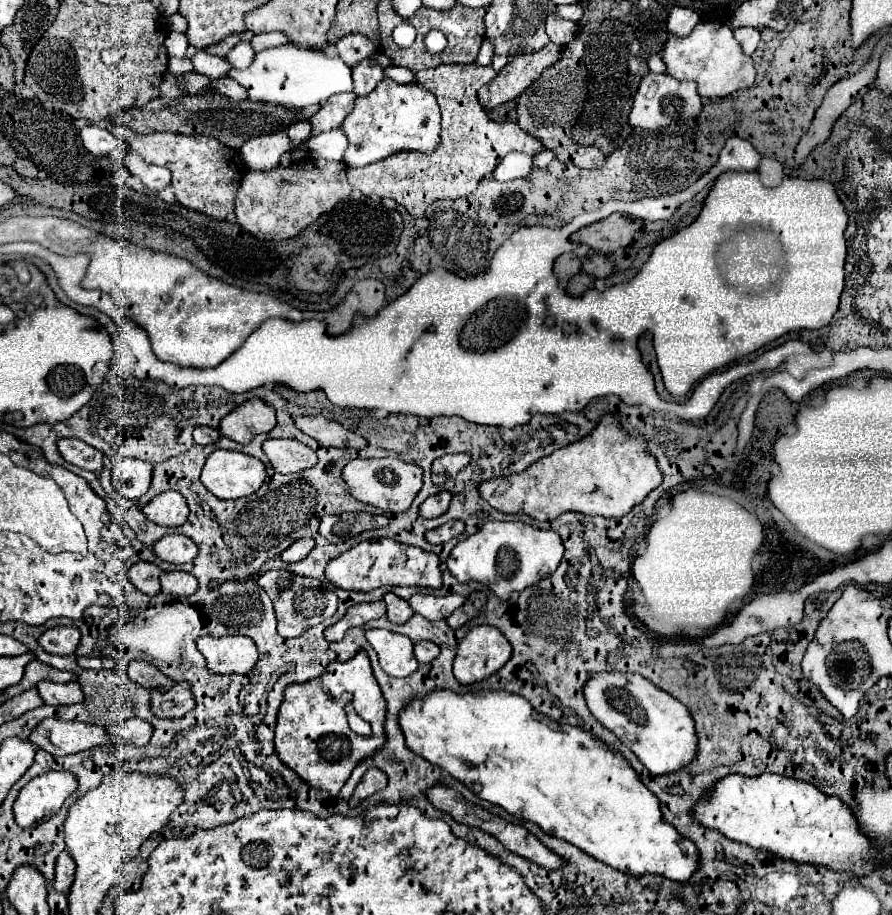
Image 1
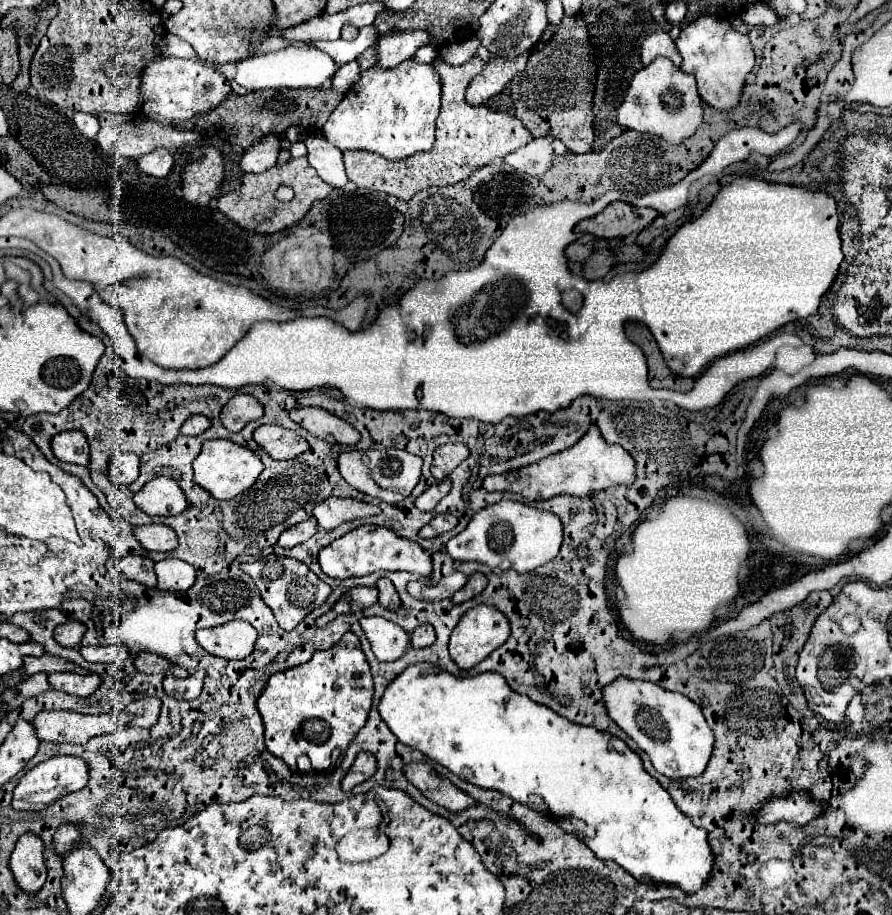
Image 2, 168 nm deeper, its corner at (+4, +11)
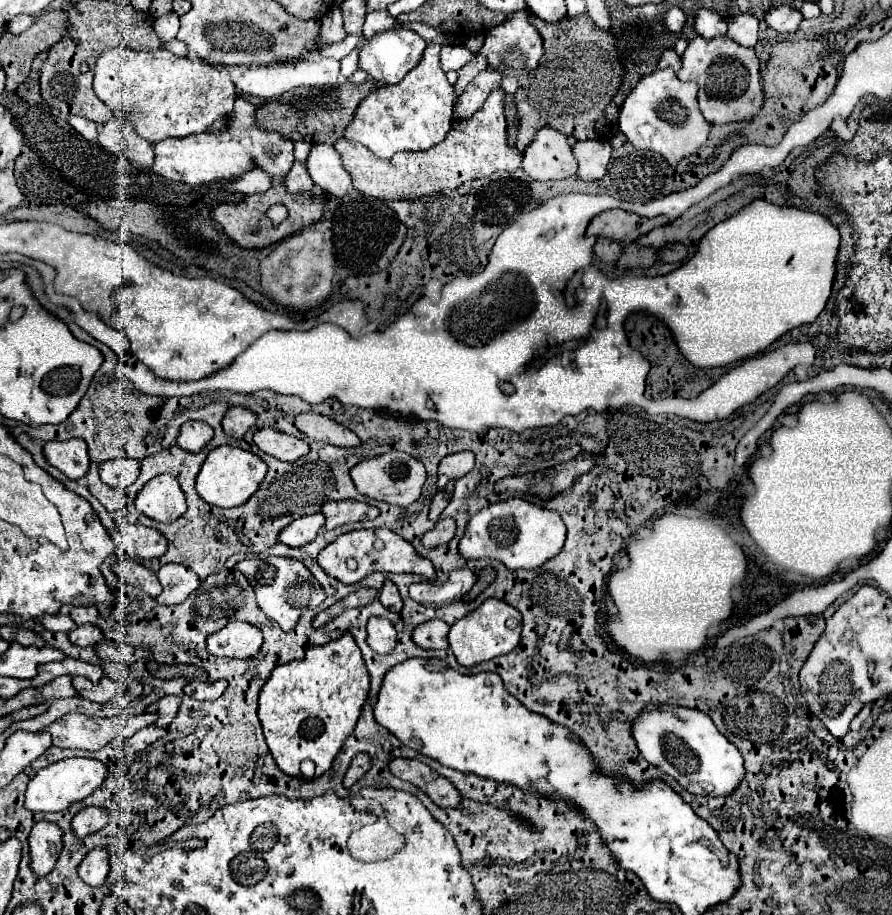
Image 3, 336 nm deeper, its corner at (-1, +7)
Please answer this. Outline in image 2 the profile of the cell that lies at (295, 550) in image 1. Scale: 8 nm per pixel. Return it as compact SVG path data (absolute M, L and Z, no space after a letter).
M310 516L304 522L300 522L300 524L288 528L288 530L284 530L282 536L278 538L278 544L282 548L294 548L294 546L306 542L310 536L314 536L316 528L318 528L318 522L314 520L314 516Z

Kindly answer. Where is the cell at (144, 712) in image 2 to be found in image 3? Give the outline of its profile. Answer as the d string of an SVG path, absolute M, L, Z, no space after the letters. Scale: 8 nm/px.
M165 696L157 702L157 722L155 726L167 728L171 724L171 720L175 718L179 710L179 698L177 696Z

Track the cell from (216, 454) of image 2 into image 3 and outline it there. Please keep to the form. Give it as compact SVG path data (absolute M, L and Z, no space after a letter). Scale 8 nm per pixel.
M219 446L209 452L201 466L201 472L197 476L197 492L207 504L219 508L235 508L245 504L253 496L259 482L265 478L265 472L267 464L257 454L239 450L235 446Z

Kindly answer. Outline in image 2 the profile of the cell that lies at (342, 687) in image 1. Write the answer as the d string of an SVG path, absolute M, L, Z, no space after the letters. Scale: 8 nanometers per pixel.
M346 632L338 644L328 650L318 650L306 664L270 676L256 700L264 720L266 748L284 760L292 772L300 754L310 758L314 770L328 770L330 754L336 748L346 750L350 740L366 724L372 694L374 686L366 656L356 634Z

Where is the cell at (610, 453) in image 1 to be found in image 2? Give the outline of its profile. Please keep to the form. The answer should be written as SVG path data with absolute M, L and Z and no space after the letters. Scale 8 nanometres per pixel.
M596 424L586 432L584 438L580 438L574 446L552 454L536 464L530 464L526 468L520 468L518 472L508 474L496 474L484 478L484 488L488 492L502 490L502 492L516 492L522 494L528 500L546 500L558 494L570 494L570 496L590 496L598 490L606 490L616 484L632 484L636 478L634 460L632 456L618 444L608 446L602 438Z

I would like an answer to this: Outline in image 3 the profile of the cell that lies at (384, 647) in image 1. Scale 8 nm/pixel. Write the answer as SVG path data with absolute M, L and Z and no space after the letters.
M371 618L367 624L367 644L377 654L389 654L393 652L397 644L397 630L387 618Z

